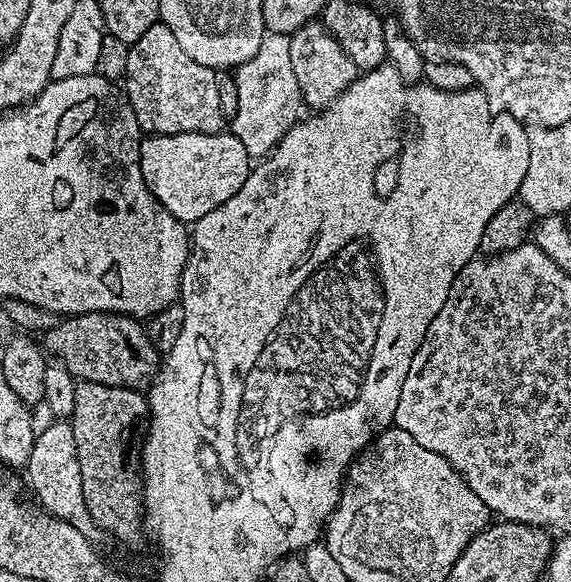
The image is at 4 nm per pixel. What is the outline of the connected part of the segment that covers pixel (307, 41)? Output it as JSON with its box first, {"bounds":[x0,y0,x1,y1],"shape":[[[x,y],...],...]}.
{"bounds":[289,20,360,111],"shape":[[[314,20],[305,23],[300,29],[293,32],[289,43],[293,72],[295,72],[295,78],[298,82],[302,102],[307,108],[312,107],[311,110],[319,111],[328,108],[346,91],[347,85],[353,83],[360,74],[352,59],[340,49],[339,43],[331,37],[330,32],[320,21]]]}

